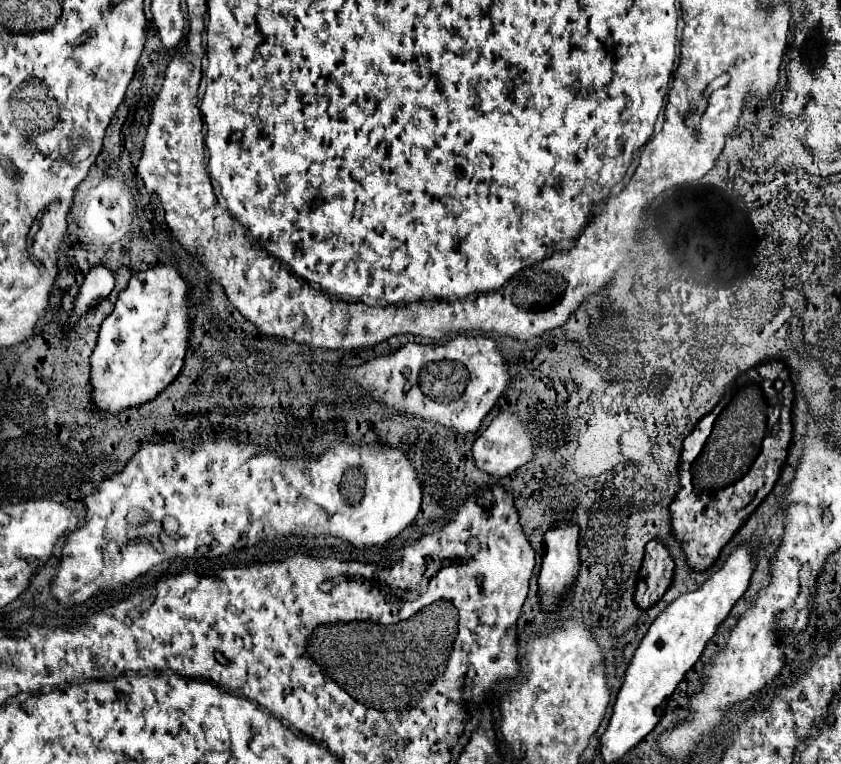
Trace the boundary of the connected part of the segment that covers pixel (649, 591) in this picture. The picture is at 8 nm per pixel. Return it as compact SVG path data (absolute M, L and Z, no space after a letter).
M660 540L646 544L646 556L638 574L638 586L634 600L638 608L646 610L654 606L668 590L674 574L674 558Z

